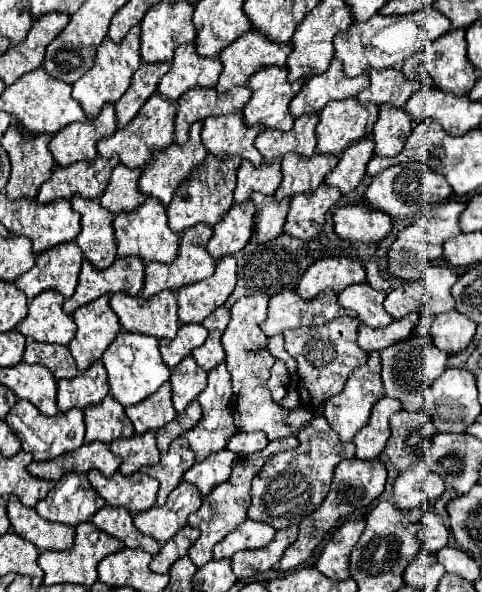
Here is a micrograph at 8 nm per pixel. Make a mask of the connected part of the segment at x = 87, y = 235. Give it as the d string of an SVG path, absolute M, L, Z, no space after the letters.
M72 197L72 209L82 217L82 231L74 243L96 269L108 269L116 259L116 241L112 229L114 215L102 209L98 199Z

